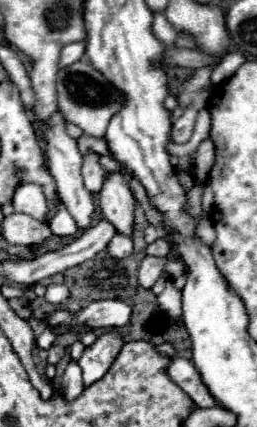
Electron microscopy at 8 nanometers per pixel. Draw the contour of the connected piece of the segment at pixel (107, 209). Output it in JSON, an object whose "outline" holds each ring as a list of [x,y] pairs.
{"outline":[[[120,173],[106,175],[104,187],[98,193],[100,209],[104,217],[116,227],[120,235],[126,235],[126,237],[132,235],[134,203],[136,203],[128,181],[130,181],[128,175],[120,175]]]}

